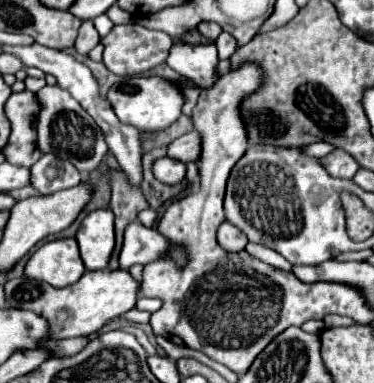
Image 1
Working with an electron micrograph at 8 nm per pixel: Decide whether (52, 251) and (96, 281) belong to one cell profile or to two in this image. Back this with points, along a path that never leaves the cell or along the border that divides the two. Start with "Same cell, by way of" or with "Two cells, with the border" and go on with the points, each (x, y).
Two cells, with the border (24, 275), (33, 280), (46, 282), (55, 288), (64, 288), (78, 282), (86, 271)

